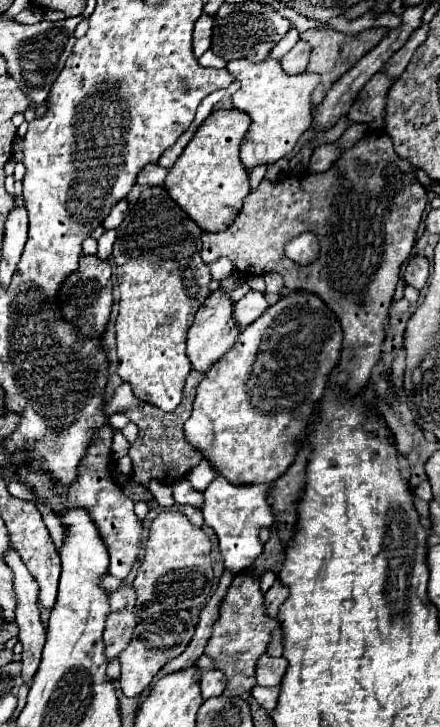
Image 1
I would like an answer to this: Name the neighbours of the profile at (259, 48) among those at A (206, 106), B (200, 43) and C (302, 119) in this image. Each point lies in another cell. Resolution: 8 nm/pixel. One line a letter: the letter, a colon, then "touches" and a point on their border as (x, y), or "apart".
A: apart
B: touches (211, 33)
C: touches (248, 60)

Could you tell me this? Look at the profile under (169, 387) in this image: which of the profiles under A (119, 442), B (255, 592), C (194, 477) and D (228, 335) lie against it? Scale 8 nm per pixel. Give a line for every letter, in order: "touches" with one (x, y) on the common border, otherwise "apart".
A: apart
B: apart
C: apart
D: touches (188, 330)

